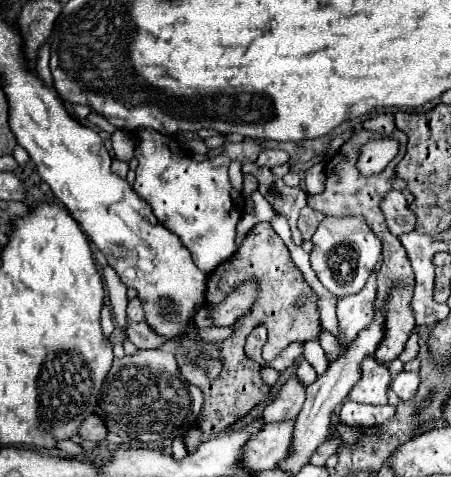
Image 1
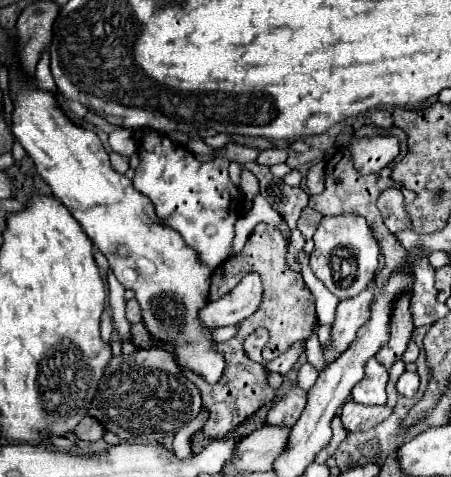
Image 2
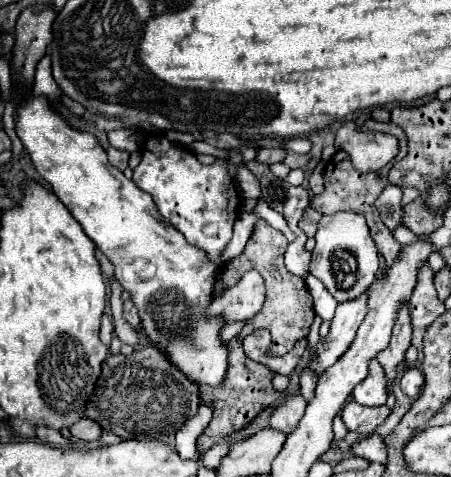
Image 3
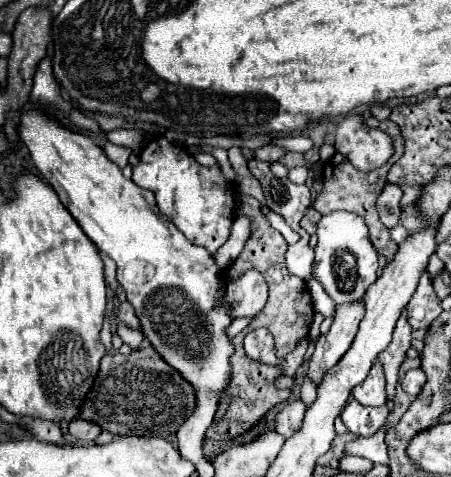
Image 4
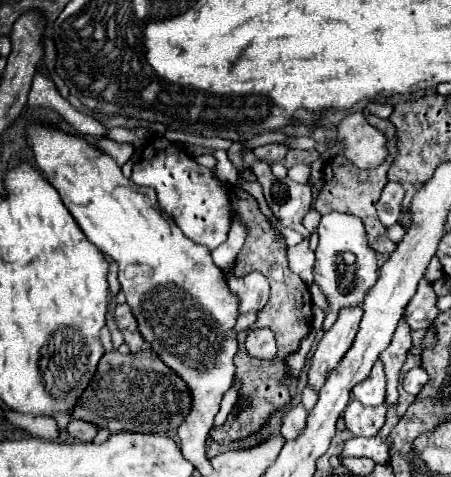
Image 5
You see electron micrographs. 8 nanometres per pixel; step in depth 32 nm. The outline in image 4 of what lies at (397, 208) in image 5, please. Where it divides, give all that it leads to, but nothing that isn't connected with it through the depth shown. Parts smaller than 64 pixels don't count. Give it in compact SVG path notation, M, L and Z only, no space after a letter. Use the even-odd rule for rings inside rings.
M386 184L382 194L378 196L376 208L386 228L394 228L400 222L400 212L402 212L400 198L402 198L402 188L396 184Z

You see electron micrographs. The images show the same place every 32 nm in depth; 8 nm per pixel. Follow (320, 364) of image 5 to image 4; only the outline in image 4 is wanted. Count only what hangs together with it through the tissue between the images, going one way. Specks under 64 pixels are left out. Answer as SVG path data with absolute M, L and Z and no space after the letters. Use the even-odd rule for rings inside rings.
M358 300L356 304L342 304L340 308L336 308L330 332L324 338L318 338L316 350L310 358L308 376L314 380L314 384L318 384L322 376L350 348L362 318L364 318L364 300Z

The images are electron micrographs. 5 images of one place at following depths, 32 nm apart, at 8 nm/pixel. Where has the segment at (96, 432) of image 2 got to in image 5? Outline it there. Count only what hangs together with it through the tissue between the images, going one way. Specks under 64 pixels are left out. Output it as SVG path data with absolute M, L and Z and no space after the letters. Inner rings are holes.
M70 420L68 432L70 432L72 438L76 438L80 442L92 442L94 436L98 434L98 428L94 424L88 424L88 422L82 422L82 420Z

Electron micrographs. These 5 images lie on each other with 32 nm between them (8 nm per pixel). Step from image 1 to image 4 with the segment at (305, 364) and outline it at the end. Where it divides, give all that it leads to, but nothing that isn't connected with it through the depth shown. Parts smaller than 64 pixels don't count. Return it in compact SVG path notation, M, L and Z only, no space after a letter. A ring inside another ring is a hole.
M308 376L302 380L302 394L300 398L304 400L306 406L310 406L316 400L316 386L312 384L312 380L308 380Z

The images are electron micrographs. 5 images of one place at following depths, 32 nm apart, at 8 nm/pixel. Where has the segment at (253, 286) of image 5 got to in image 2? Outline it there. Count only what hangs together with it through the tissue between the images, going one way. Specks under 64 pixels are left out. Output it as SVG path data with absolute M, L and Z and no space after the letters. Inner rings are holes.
M250 273L232 292L228 292L222 300L210 302L200 310L202 326L234 326L240 320L248 318L260 304L263 286L260 276Z

